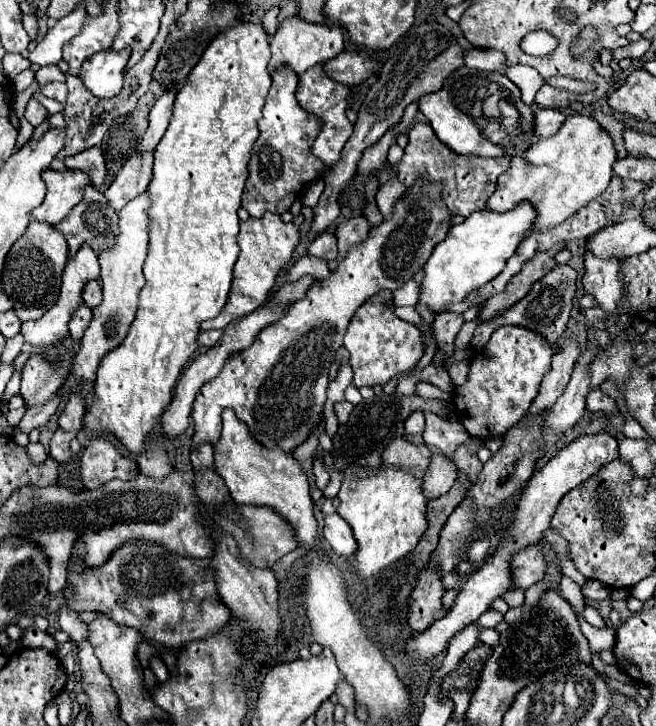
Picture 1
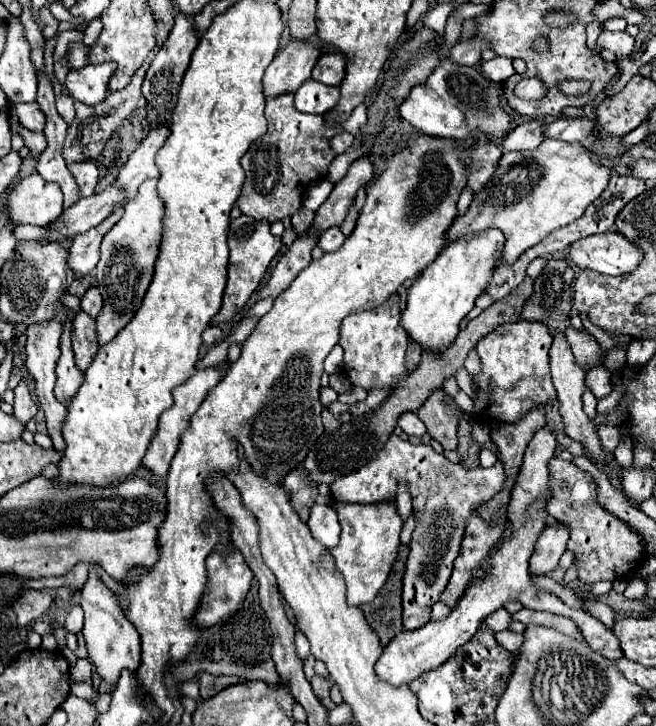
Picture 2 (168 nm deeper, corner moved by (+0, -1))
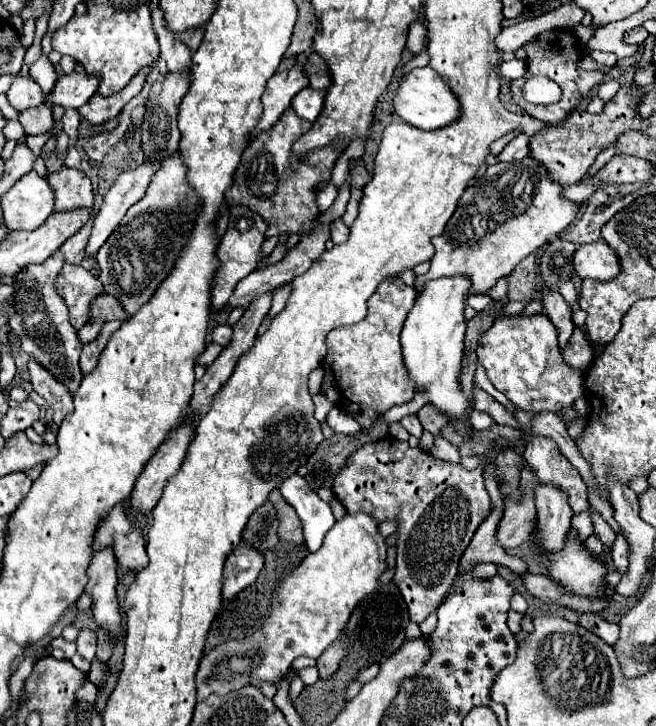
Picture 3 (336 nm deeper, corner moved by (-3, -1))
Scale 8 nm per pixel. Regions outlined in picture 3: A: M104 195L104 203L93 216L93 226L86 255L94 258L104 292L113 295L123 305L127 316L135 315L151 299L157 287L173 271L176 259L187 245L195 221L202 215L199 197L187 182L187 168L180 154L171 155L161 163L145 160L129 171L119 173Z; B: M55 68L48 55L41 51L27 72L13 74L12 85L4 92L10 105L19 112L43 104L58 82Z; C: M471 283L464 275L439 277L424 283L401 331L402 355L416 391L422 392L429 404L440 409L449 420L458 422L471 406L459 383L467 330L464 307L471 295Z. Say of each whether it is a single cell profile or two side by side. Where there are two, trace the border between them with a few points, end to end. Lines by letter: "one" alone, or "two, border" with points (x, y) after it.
A: two, border (160, 163), (160, 166), (149, 180), (143, 196), (123, 215), (95, 253), (94, 258)
B: two, border (27, 71), (41, 89), (45, 99)
C: one

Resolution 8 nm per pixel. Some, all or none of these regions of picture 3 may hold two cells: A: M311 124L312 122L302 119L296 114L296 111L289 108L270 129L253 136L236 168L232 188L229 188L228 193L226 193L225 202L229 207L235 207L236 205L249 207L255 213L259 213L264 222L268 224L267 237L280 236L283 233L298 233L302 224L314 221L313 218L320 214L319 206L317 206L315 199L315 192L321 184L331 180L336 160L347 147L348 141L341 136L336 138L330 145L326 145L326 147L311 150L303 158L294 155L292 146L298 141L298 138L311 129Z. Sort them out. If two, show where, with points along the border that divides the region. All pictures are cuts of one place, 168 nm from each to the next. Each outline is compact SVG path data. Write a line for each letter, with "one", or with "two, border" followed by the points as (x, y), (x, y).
A: one

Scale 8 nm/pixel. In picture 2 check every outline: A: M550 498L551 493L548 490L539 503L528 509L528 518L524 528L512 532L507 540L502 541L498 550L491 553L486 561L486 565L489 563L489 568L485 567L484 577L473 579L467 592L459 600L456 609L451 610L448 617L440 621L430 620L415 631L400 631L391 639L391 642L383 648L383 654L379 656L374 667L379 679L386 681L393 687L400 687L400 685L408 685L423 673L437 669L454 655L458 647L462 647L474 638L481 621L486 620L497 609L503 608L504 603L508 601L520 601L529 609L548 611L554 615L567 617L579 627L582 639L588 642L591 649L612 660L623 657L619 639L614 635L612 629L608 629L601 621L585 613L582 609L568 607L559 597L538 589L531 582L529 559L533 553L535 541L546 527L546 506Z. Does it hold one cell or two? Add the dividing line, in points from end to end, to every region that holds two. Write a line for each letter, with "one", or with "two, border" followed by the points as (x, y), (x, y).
A: one

